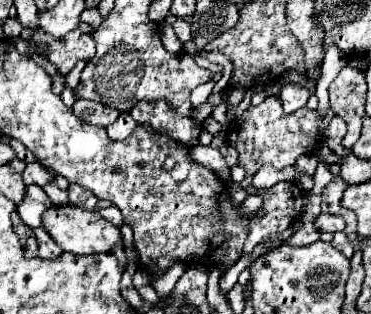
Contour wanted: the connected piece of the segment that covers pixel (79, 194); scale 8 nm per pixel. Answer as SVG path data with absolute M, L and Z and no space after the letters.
M69 184L69 202L73 206L79 206L79 208L95 208L97 206L97 196L77 184Z

